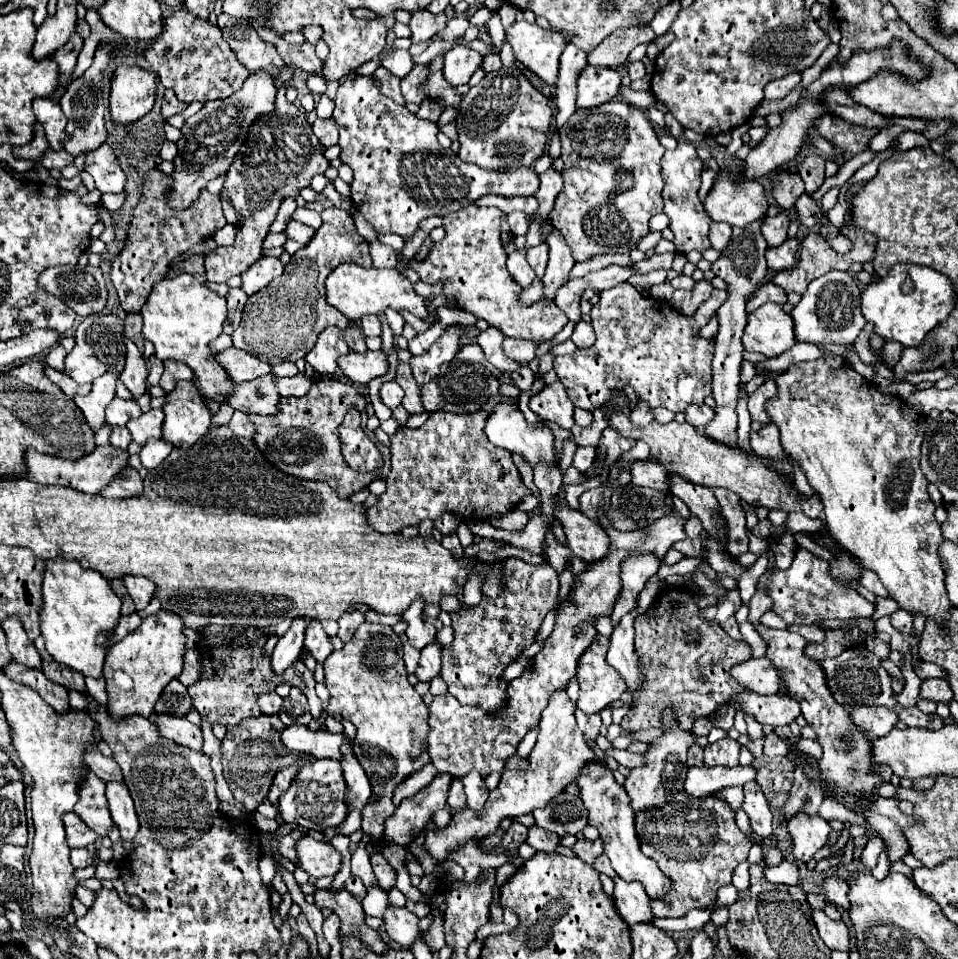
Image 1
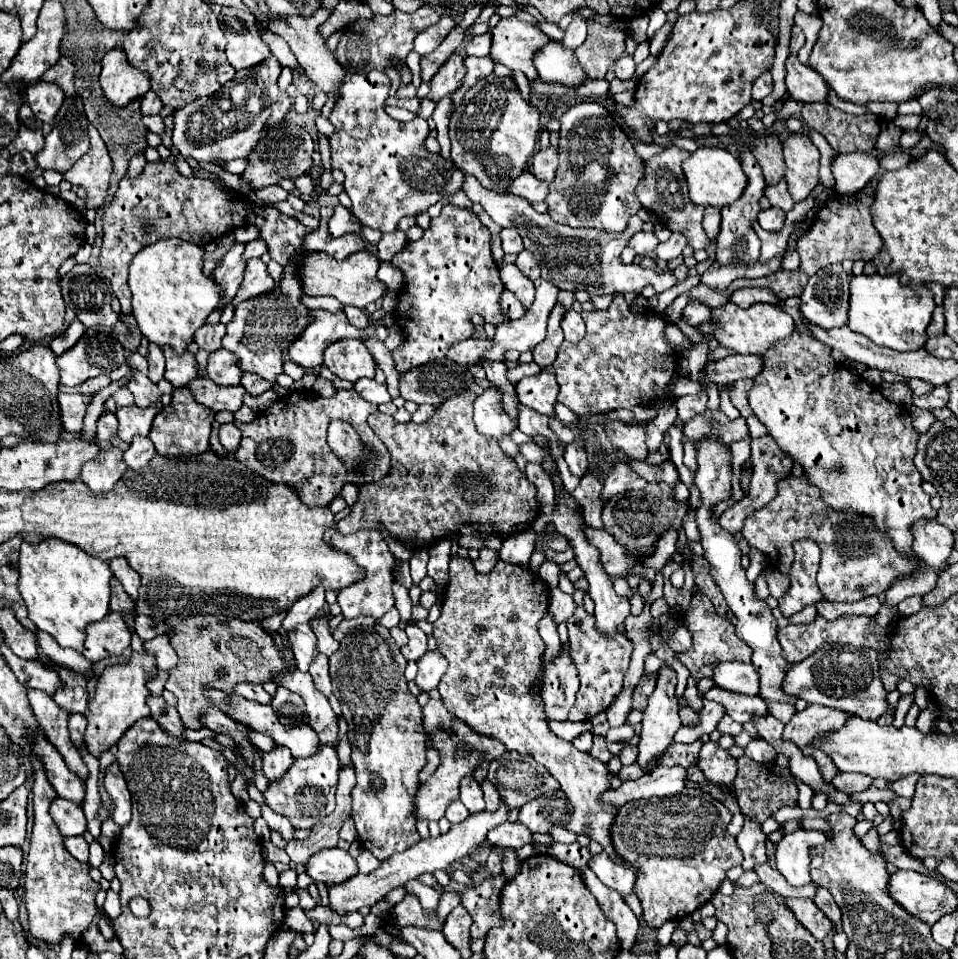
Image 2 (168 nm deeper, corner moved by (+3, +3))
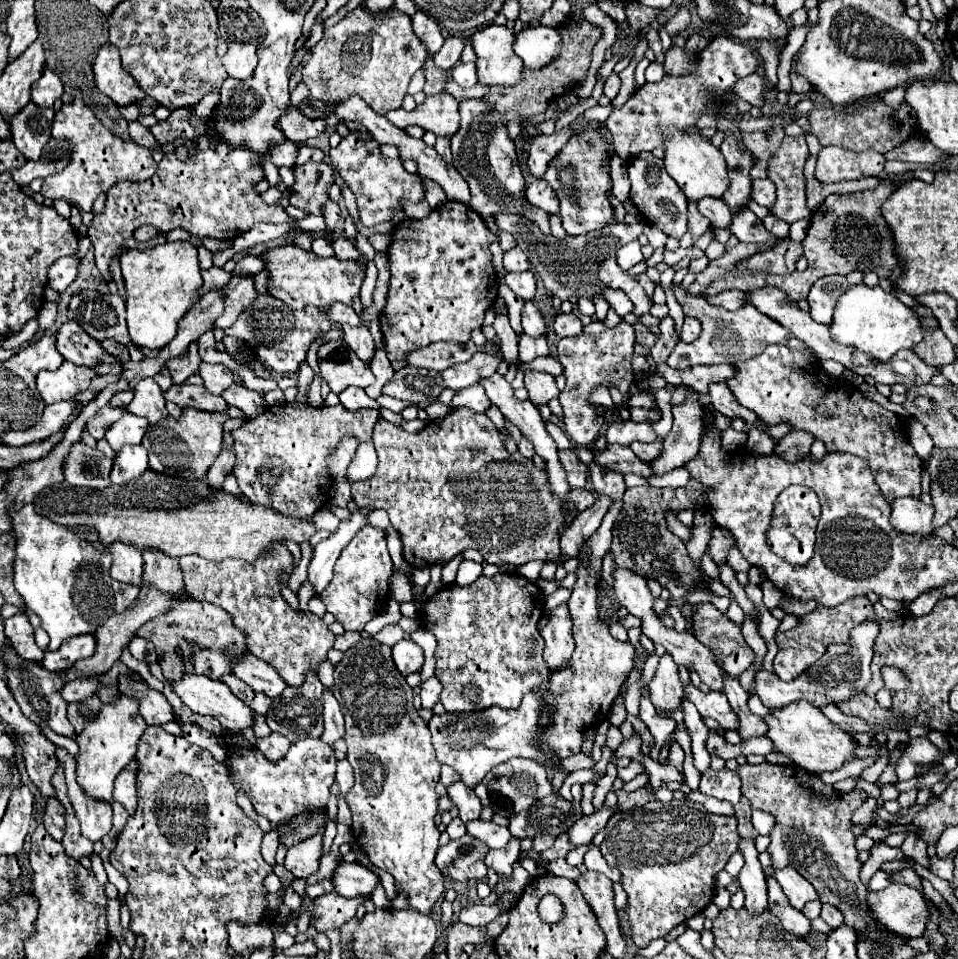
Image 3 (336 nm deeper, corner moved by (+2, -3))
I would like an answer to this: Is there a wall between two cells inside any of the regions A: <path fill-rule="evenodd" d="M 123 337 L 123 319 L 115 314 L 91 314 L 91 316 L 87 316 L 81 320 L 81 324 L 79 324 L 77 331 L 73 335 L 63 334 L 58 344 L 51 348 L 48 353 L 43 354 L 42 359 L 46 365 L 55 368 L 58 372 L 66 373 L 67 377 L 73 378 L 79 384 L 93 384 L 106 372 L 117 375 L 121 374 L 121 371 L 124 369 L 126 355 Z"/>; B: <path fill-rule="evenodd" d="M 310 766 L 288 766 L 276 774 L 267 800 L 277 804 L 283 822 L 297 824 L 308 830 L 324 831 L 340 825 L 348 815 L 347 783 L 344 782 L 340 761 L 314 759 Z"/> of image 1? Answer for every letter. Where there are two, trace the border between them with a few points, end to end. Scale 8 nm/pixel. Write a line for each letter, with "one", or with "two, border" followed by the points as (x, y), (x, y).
A: two, border (73, 334), (74, 344), (64, 360), (66, 372)
B: two, border (298, 768), (288, 788), (278, 798), (278, 804)

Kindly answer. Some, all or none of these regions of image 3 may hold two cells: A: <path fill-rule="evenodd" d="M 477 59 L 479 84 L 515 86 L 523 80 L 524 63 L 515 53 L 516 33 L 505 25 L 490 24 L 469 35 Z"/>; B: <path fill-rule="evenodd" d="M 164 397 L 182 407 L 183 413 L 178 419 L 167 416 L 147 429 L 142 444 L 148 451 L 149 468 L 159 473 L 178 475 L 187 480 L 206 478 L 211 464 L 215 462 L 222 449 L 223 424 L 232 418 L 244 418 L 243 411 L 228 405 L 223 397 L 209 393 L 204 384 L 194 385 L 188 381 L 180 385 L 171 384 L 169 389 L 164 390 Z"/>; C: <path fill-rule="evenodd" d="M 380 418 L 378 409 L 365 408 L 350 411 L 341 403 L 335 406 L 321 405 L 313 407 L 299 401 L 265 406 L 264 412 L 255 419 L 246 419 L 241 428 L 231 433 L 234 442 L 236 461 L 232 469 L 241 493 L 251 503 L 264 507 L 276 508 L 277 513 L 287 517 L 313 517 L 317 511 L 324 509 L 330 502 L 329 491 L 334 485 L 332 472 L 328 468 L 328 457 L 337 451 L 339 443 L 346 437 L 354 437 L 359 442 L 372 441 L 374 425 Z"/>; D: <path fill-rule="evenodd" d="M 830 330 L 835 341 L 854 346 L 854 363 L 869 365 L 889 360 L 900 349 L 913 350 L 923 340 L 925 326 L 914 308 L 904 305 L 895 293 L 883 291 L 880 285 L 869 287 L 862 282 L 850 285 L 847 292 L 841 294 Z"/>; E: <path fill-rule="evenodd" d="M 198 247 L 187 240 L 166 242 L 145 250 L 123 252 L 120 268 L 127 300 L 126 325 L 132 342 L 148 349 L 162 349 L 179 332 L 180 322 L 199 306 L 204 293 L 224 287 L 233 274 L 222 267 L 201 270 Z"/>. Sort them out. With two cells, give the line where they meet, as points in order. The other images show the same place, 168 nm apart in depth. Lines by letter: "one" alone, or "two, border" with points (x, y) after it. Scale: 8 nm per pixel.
A: one
B: two, border (230, 406), (225, 413), (208, 412), (192, 406), (185, 406), (183, 408)
C: one
D: one
E: two, border (202, 270), (200, 274), (203, 287), (199, 293), (201, 296)

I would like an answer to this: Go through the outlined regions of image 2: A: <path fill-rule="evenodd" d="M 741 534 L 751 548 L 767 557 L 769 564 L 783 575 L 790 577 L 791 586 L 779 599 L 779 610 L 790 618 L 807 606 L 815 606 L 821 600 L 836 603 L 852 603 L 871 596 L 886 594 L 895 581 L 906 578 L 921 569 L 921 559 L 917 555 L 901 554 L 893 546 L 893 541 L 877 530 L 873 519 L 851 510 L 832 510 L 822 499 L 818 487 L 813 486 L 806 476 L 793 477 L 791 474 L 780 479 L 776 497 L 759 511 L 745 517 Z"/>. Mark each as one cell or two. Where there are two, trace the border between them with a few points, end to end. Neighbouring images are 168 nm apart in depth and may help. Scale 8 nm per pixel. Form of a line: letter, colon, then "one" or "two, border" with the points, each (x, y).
A: two, border (789, 575), (791, 545), (797, 539), (811, 538), (820, 551), (816, 583), (823, 599)

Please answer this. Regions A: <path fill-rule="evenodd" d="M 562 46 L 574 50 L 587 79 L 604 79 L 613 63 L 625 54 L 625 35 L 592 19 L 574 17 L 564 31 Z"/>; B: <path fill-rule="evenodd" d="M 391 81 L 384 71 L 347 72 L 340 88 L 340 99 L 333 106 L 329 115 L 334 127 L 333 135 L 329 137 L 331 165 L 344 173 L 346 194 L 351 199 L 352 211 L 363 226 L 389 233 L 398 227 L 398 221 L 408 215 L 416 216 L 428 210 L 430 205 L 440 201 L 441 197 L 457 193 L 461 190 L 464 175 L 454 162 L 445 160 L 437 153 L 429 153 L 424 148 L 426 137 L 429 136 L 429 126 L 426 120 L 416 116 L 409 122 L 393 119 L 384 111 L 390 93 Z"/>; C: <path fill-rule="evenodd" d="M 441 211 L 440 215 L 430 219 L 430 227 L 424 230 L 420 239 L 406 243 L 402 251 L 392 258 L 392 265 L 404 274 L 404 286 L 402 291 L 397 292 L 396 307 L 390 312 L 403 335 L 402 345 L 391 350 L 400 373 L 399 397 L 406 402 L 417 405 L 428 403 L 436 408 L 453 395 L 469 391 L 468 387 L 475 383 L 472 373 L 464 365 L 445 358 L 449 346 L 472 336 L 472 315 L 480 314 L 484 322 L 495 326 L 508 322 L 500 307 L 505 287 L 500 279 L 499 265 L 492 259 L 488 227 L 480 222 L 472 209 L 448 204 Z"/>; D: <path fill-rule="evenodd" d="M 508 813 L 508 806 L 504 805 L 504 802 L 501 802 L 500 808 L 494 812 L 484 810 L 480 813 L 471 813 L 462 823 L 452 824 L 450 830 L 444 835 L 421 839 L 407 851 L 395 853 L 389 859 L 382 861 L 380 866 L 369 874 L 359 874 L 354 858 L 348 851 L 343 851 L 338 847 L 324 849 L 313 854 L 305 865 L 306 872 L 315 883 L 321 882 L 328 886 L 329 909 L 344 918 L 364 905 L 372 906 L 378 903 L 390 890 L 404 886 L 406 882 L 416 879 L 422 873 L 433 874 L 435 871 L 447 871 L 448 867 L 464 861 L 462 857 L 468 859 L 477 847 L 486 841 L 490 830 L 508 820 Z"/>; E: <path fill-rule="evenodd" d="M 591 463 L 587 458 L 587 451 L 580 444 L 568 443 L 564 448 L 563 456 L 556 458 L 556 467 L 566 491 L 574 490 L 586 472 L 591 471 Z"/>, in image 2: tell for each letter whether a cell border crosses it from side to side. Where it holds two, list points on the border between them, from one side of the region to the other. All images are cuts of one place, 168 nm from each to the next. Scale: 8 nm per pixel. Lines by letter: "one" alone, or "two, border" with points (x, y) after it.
A: two, border (587, 21), (586, 35), (583, 42), (574, 50)
B: one
C: two, border (444, 358), (424, 362), (413, 369), (404, 370), (400, 373)
D: two, border (358, 874), (343, 881), (328, 886)
E: two, border (563, 456), (567, 468), (580, 478)

